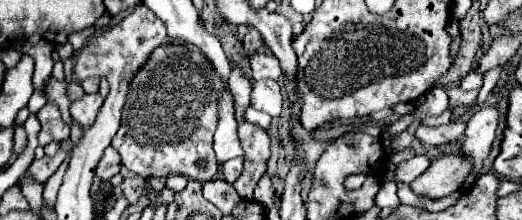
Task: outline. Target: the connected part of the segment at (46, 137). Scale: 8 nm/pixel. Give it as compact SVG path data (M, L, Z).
M46 103L38 113L36 117L40 119L42 123L42 129L40 129L40 145L48 145L52 141L56 143L64 143L68 141L70 137L70 125L62 119L58 107L54 103Z

